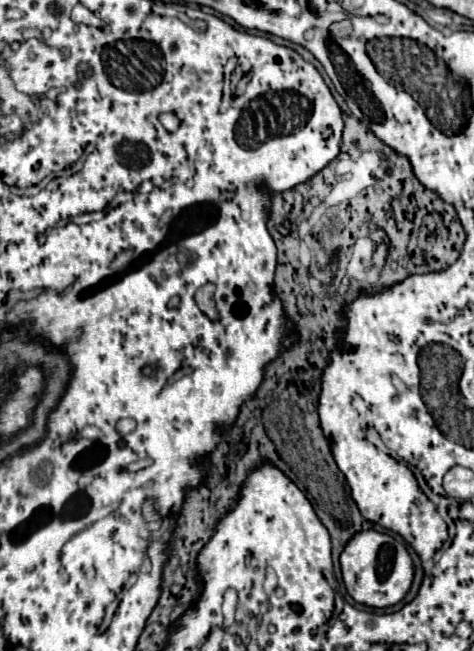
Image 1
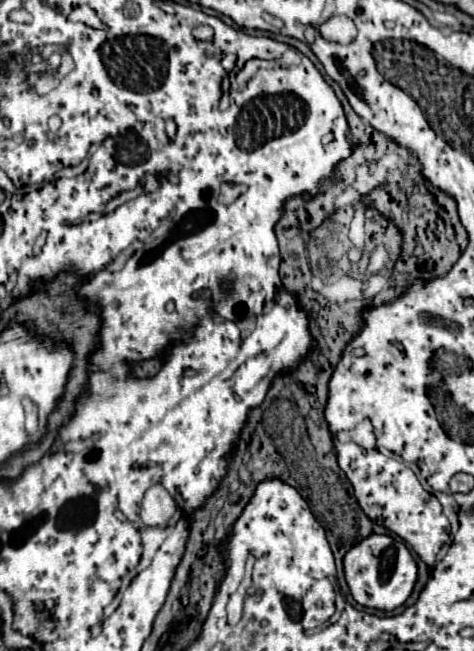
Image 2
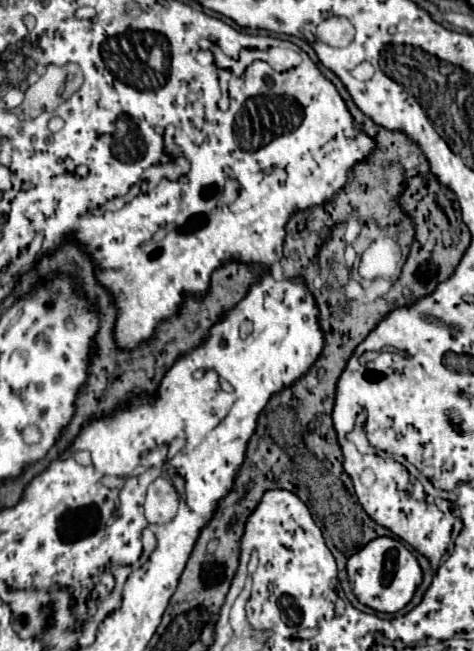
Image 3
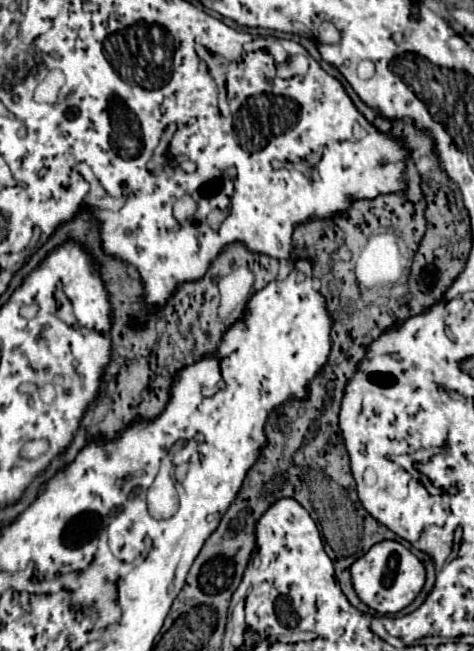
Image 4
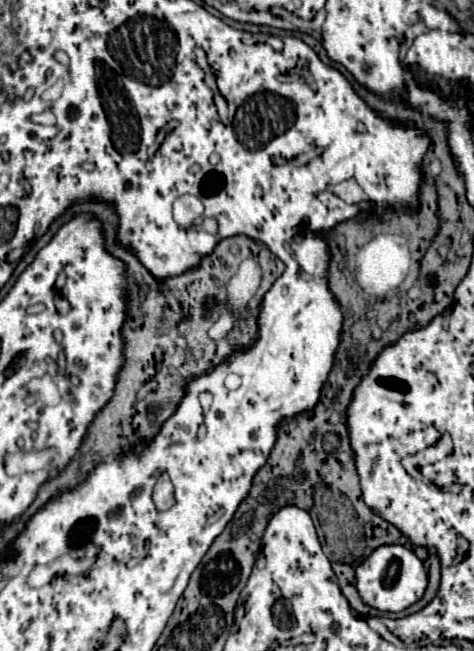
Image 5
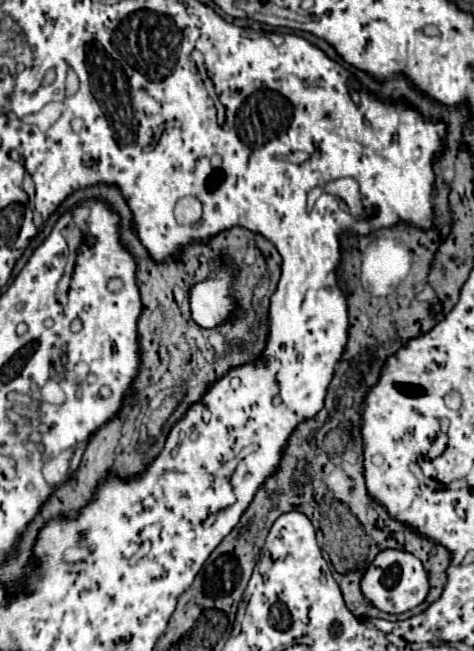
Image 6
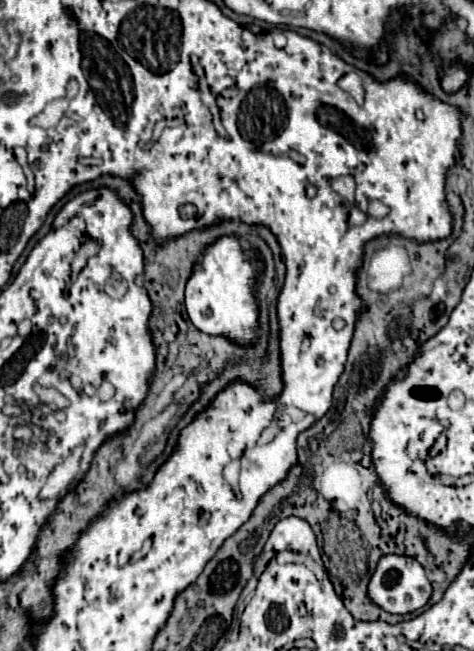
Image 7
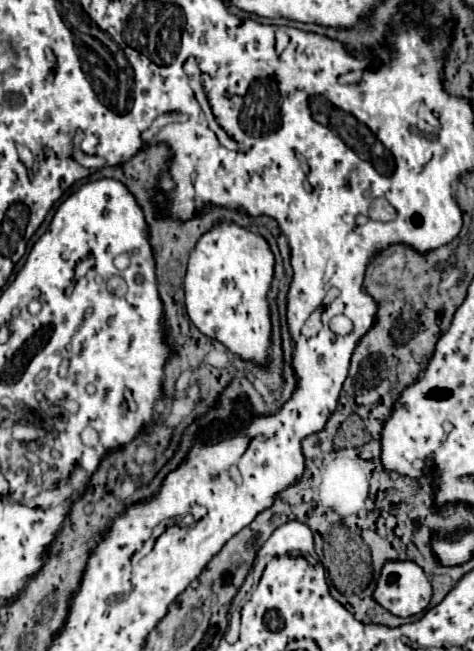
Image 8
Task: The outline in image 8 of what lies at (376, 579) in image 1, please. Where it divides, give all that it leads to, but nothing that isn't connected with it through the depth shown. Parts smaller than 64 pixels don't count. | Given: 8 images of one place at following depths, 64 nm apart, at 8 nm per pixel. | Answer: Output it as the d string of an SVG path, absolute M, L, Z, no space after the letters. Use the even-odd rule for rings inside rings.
M386 562L374 588L374 600L394 616L414 616L426 610L432 586L416 562Z

